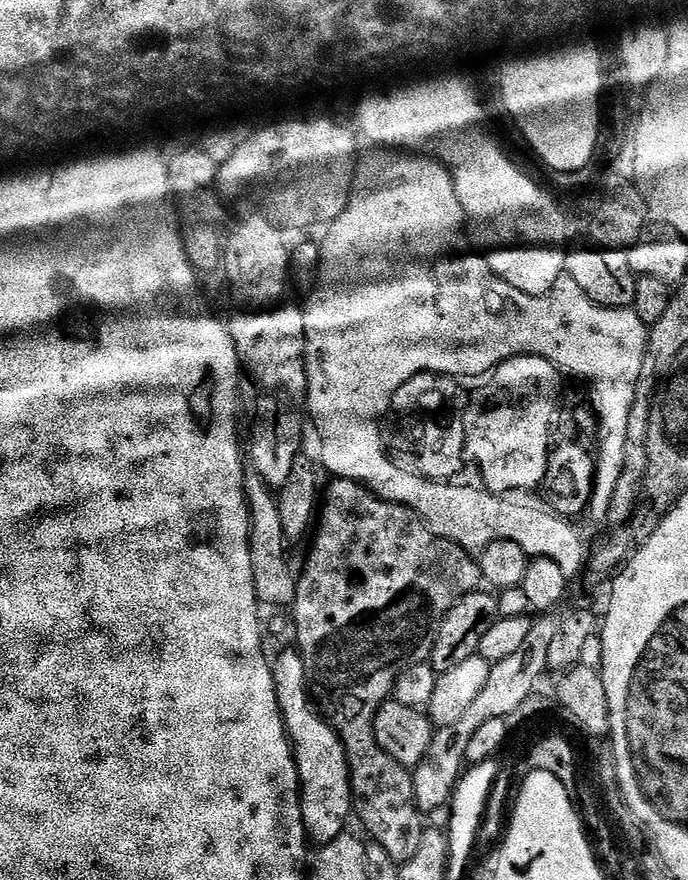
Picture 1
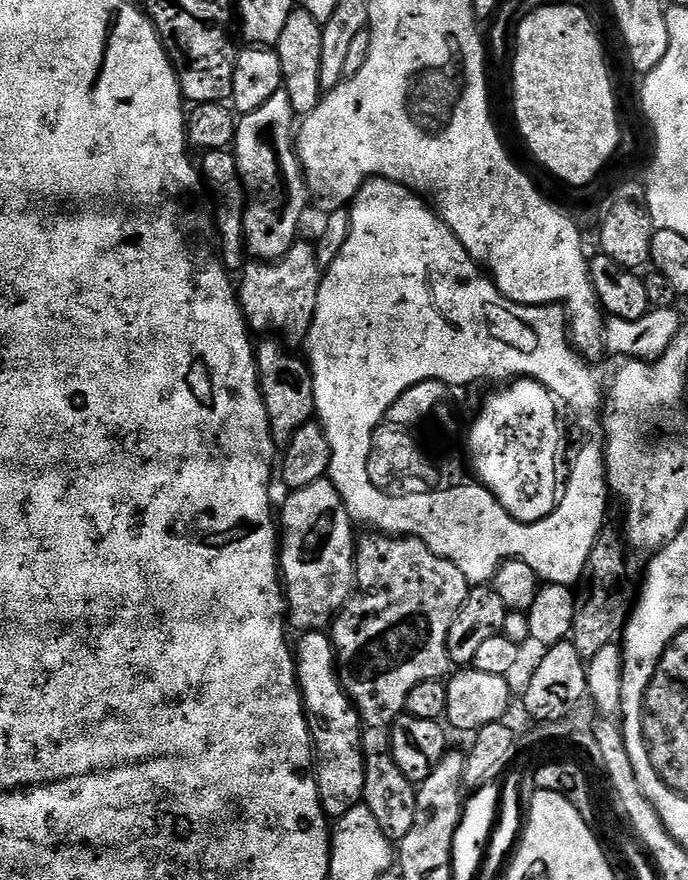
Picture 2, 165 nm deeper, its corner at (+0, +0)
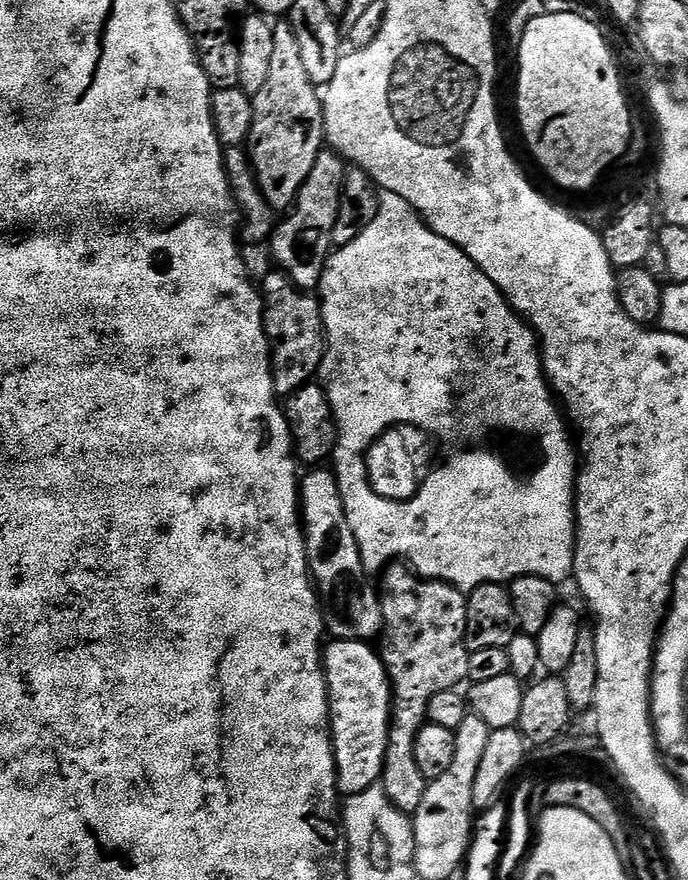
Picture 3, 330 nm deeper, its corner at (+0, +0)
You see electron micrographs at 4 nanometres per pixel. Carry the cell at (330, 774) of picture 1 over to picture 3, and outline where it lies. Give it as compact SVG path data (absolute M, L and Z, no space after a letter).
M329 639L322 648L322 663L324 666L324 680L328 684L328 714L332 730L332 749L336 759L336 786L345 797L362 794L362 790L370 790L370 786L380 783L382 766L386 758L386 742L388 741L388 723L392 720L392 683L388 680L388 671L380 658L380 653L366 640L337 640Z

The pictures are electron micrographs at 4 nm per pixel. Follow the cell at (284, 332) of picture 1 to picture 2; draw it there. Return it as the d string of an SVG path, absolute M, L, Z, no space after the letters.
M298 242L281 260L265 262L249 259L239 276L240 309L248 321L249 329L253 333L271 334L292 346L303 345L308 339L314 310L318 306L322 279L315 243Z

